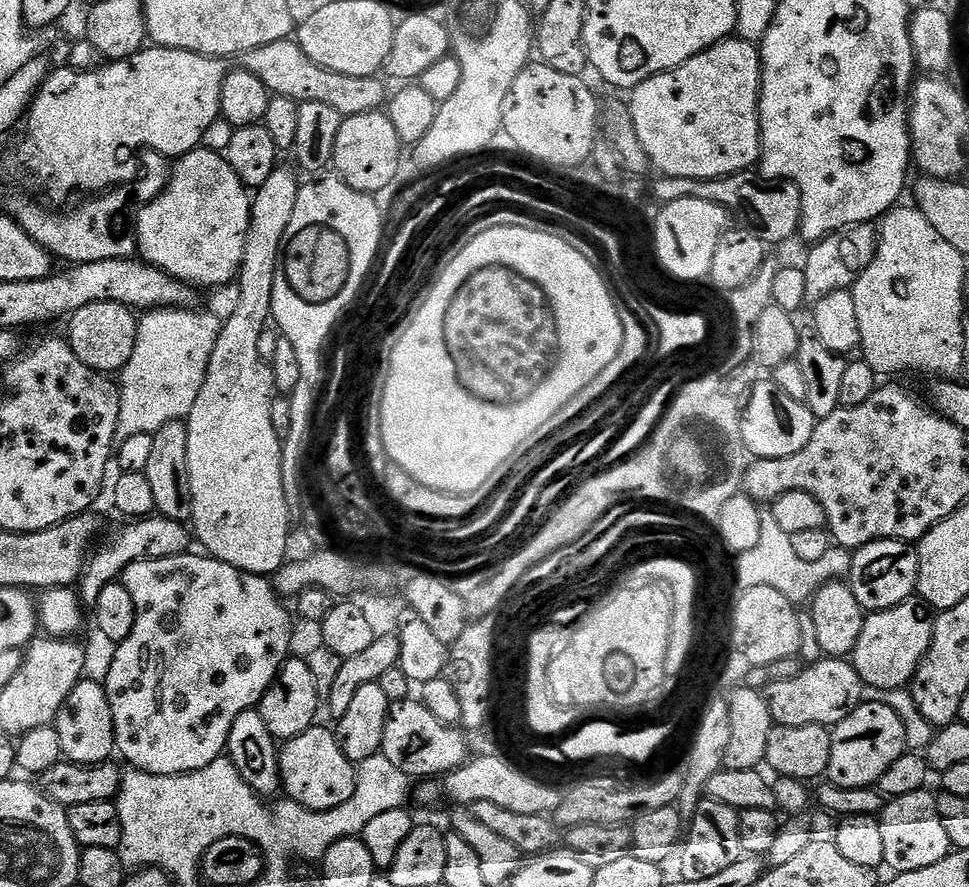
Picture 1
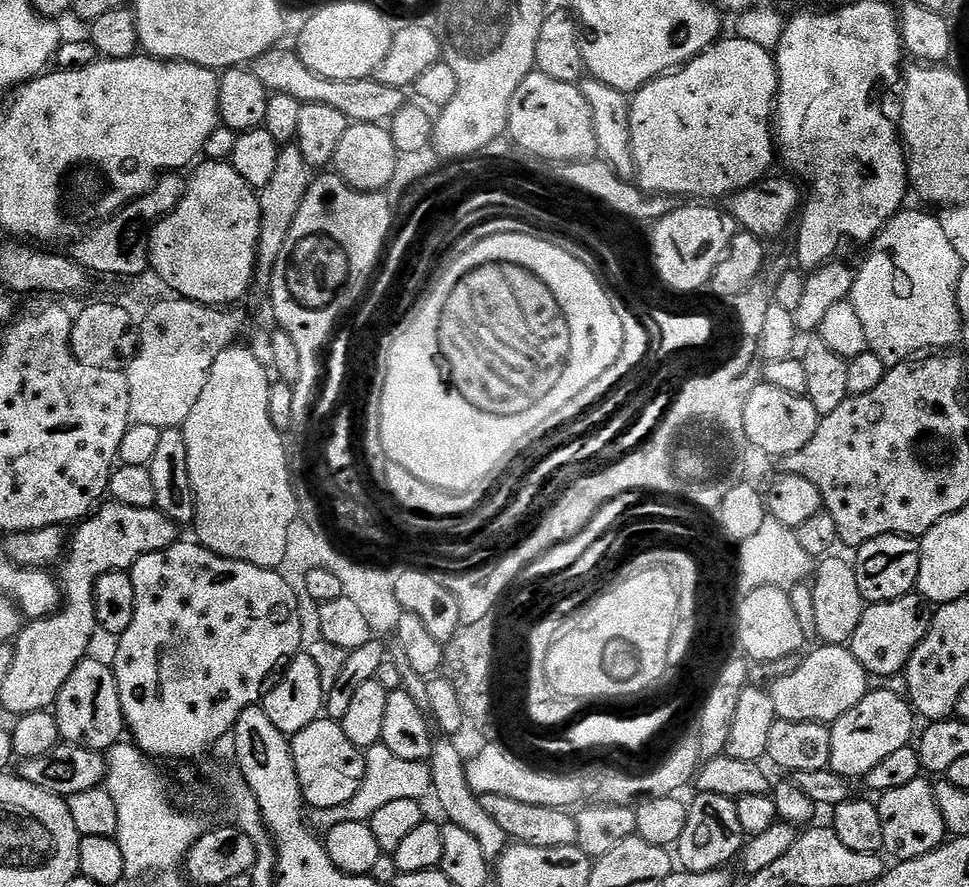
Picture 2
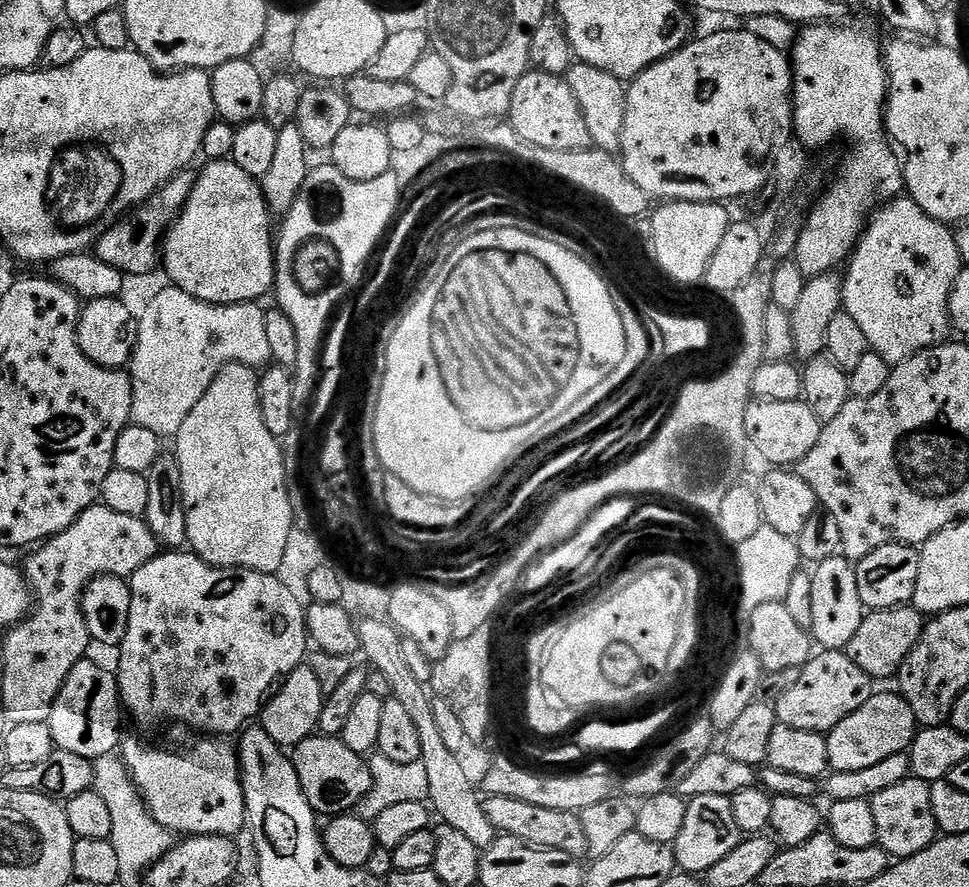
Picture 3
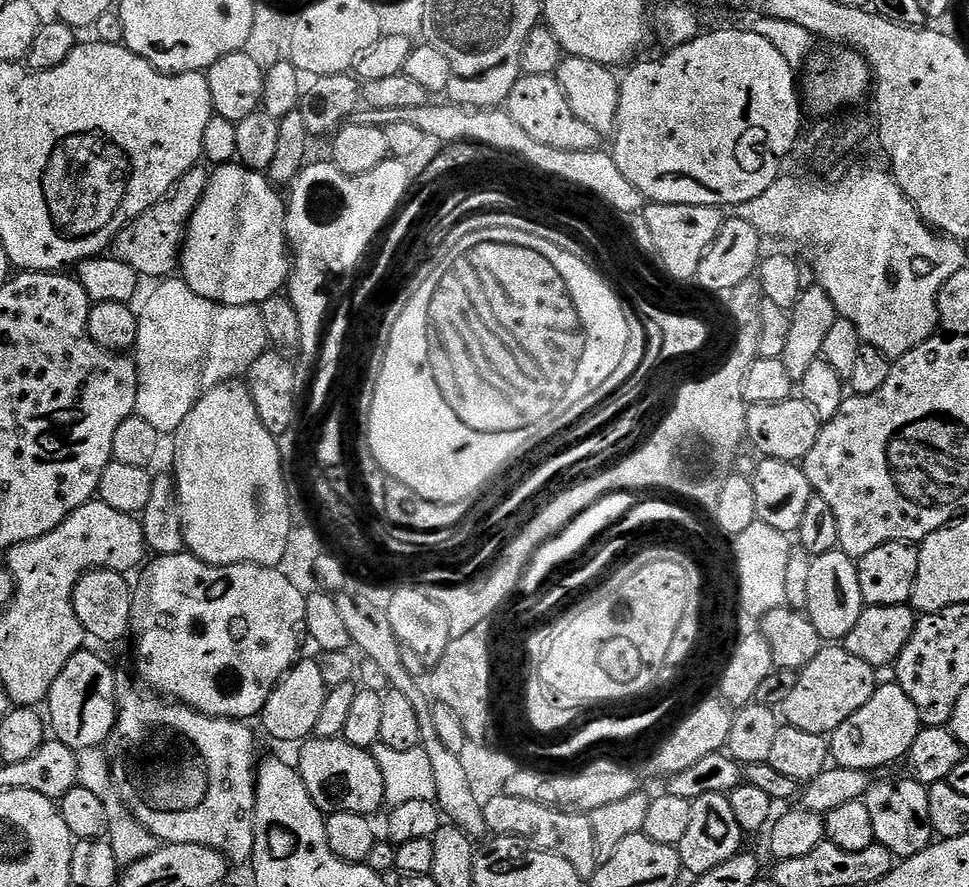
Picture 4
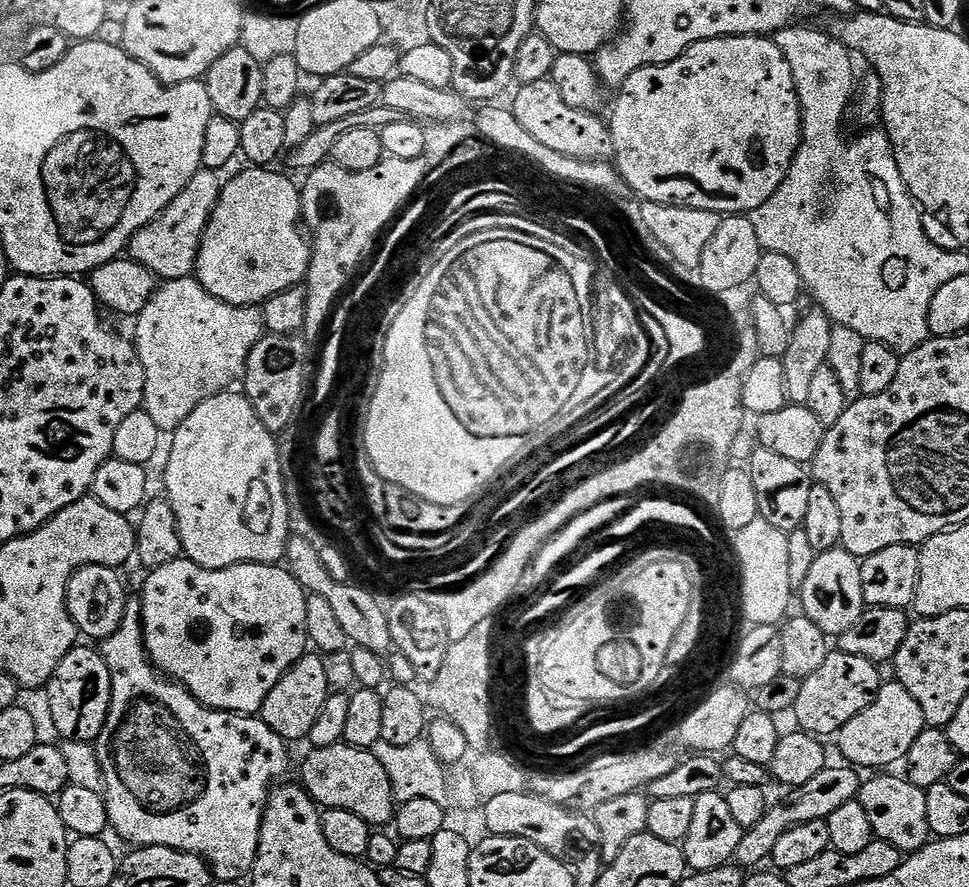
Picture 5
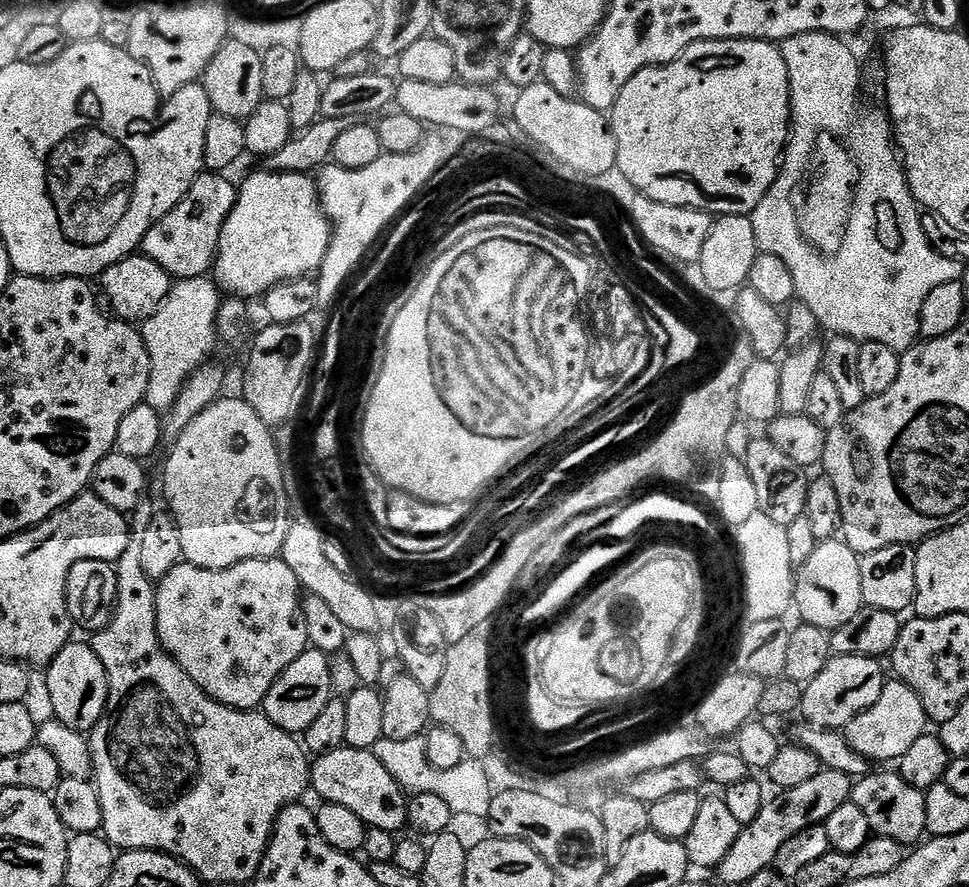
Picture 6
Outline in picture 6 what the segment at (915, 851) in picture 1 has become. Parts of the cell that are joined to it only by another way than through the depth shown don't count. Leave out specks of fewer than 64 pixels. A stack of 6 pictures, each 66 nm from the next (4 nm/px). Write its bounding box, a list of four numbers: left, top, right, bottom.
[851,771,926,846]

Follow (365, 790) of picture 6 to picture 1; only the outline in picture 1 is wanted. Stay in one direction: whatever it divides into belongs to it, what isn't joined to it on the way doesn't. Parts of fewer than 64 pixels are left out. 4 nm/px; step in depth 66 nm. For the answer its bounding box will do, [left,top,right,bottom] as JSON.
[280,726,357,812]

